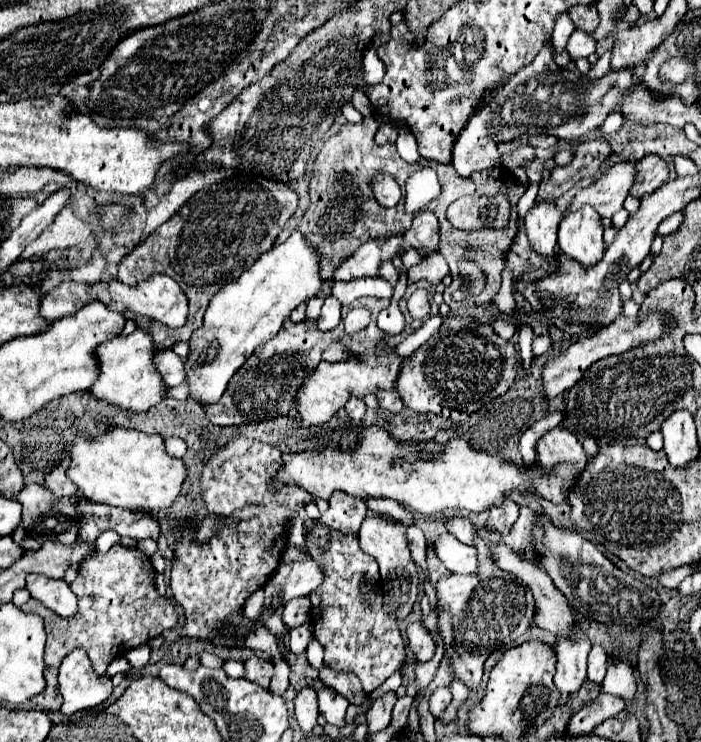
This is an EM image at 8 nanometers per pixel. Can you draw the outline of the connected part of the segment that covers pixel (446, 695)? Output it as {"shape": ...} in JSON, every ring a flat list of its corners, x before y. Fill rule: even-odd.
{"shape":[[440,687,440,689,436,689,436,691,432,693,432,697,430,697,430,713,432,713,434,717,438,717,438,715,448,707,450,701,452,701,452,691,450,691,450,687]]}

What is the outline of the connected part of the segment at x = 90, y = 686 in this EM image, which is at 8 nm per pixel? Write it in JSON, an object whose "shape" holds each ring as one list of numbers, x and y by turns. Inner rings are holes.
{"shape":[[74,649,64,657,58,669,58,691,64,697,60,711,72,715,104,703,112,693,112,681,92,669,86,651]]}

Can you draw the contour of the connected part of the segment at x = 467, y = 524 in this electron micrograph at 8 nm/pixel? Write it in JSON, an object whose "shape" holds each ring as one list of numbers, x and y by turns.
{"shape":[[448,517,444,519,444,527,448,529,448,533,452,533,458,541,462,541,464,545,476,547,476,537,478,537,478,529,474,527,474,523,466,517]]}

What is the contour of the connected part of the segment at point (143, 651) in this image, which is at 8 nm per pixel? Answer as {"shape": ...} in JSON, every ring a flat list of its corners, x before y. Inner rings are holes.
{"shape":[[142,645,142,647,136,647,132,649,126,659,130,661,132,667,144,667,148,663,148,645]]}

